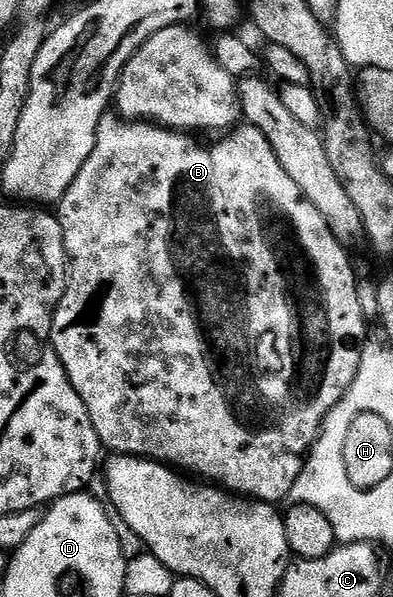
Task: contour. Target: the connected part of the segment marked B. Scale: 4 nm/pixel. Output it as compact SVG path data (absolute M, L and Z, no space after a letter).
M105 115L101 119L95 136L95 146L89 159L85 159L85 167L81 167L81 171L77 171L77 179L73 179L69 191L65 191L65 195L57 203L57 216L61 223L65 251L67 252L67 286L63 288L63 297L55 306L55 314L51 317L51 346L55 348L55 354L65 367L67 378L77 391L77 395L81 395L81 399L89 411L89 419L99 436L100 446L104 450L111 449L107 451L115 455L145 457L158 463L166 463L192 478L214 483L216 486L236 495L242 495L244 498L264 503L279 503L282 497L286 498L290 494L297 475L303 469L304 460L310 453L316 437L319 436L323 420L347 393L347 389L355 378L355 372L359 369L359 354L361 342L364 340L365 318L362 313L362 305L358 301L357 278L355 279L355 273L351 270L351 261L347 258L346 251L343 250L346 249L344 242L338 241L333 236L321 211L317 211L317 207L313 207L313 203L309 203L309 199L305 199L301 187L297 187L297 183L293 183L293 179L289 179L289 175L285 175L285 169L273 155L272 148L269 147L265 135L261 135L261 131L257 131L252 125L244 124L242 127L230 130L226 135L220 136L216 140L219 141L216 145L198 145L195 141L198 140L194 136L164 129L154 123L129 121L118 115Z

